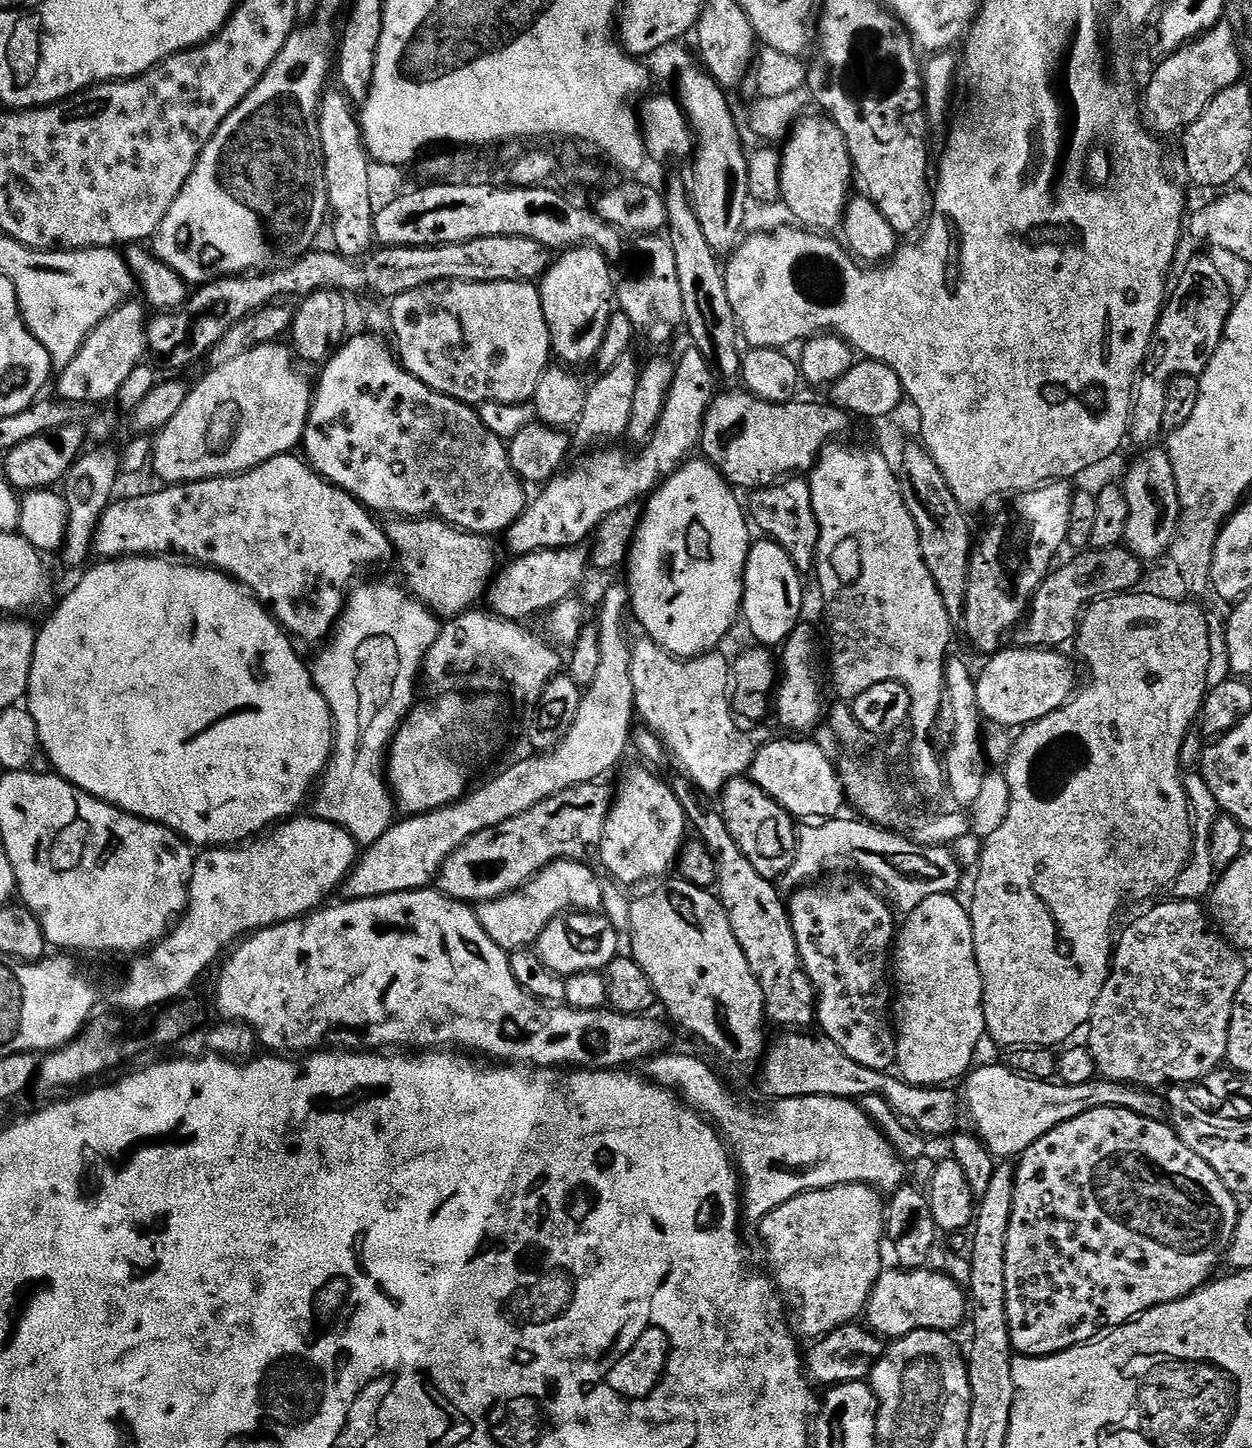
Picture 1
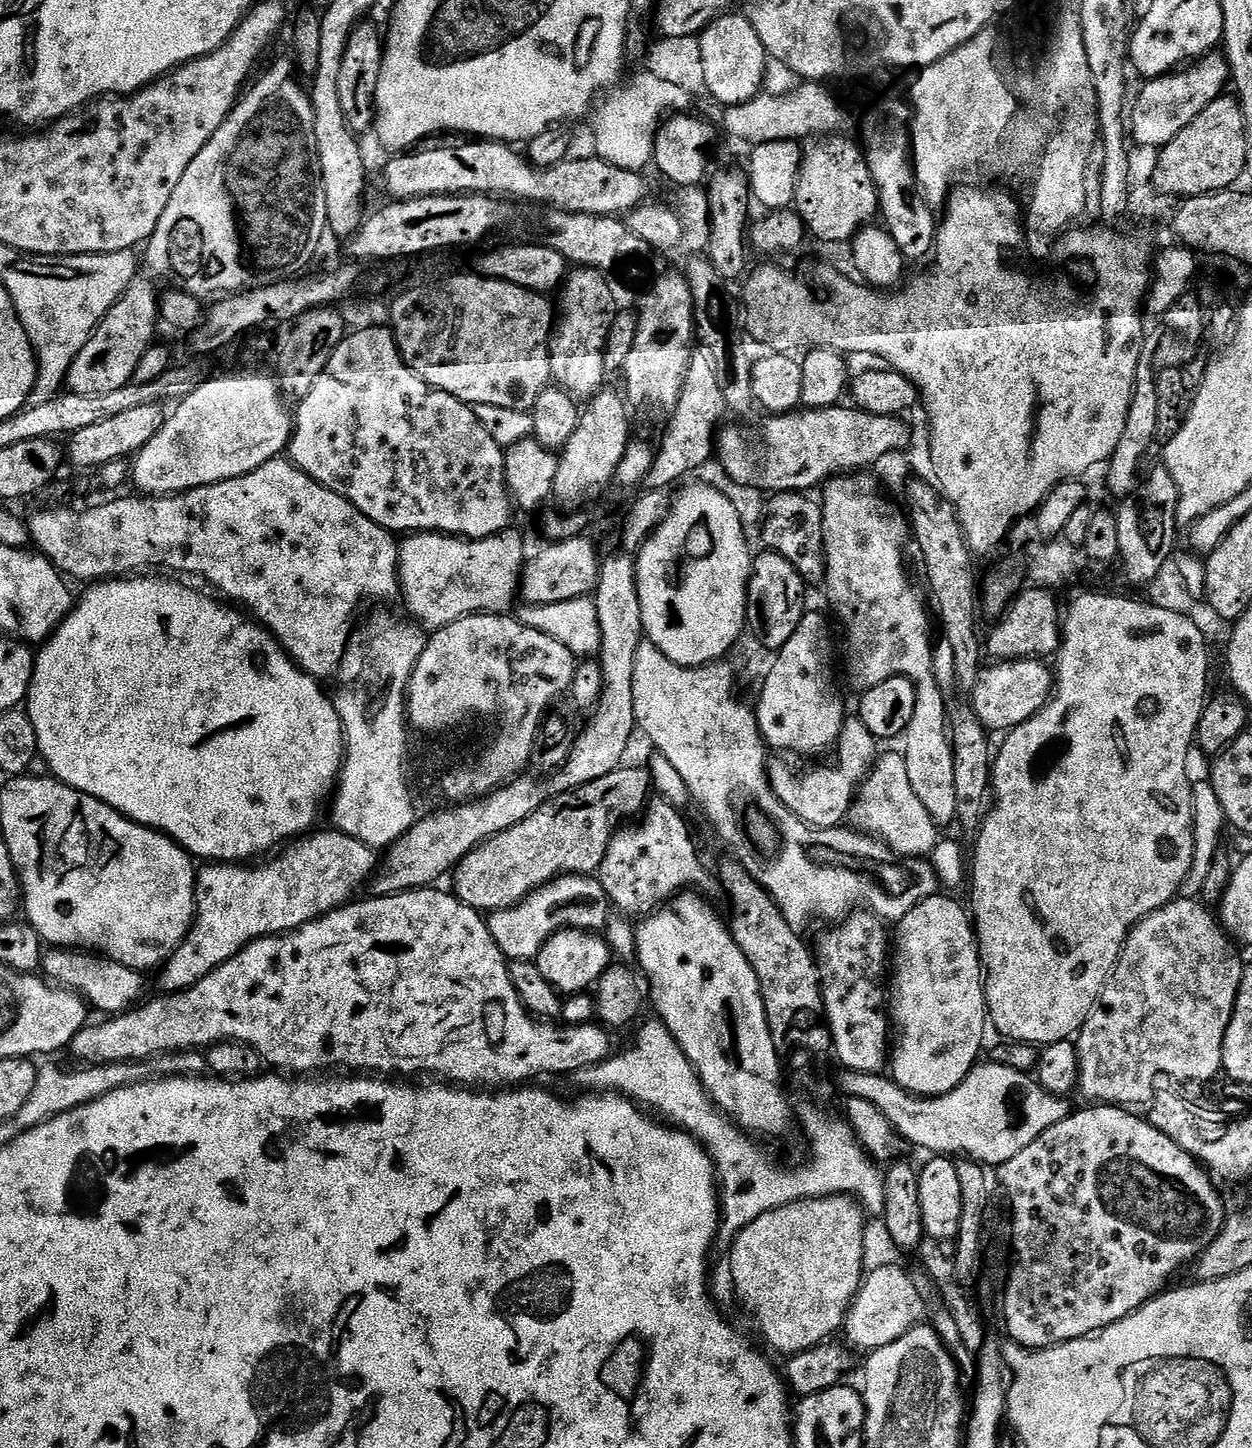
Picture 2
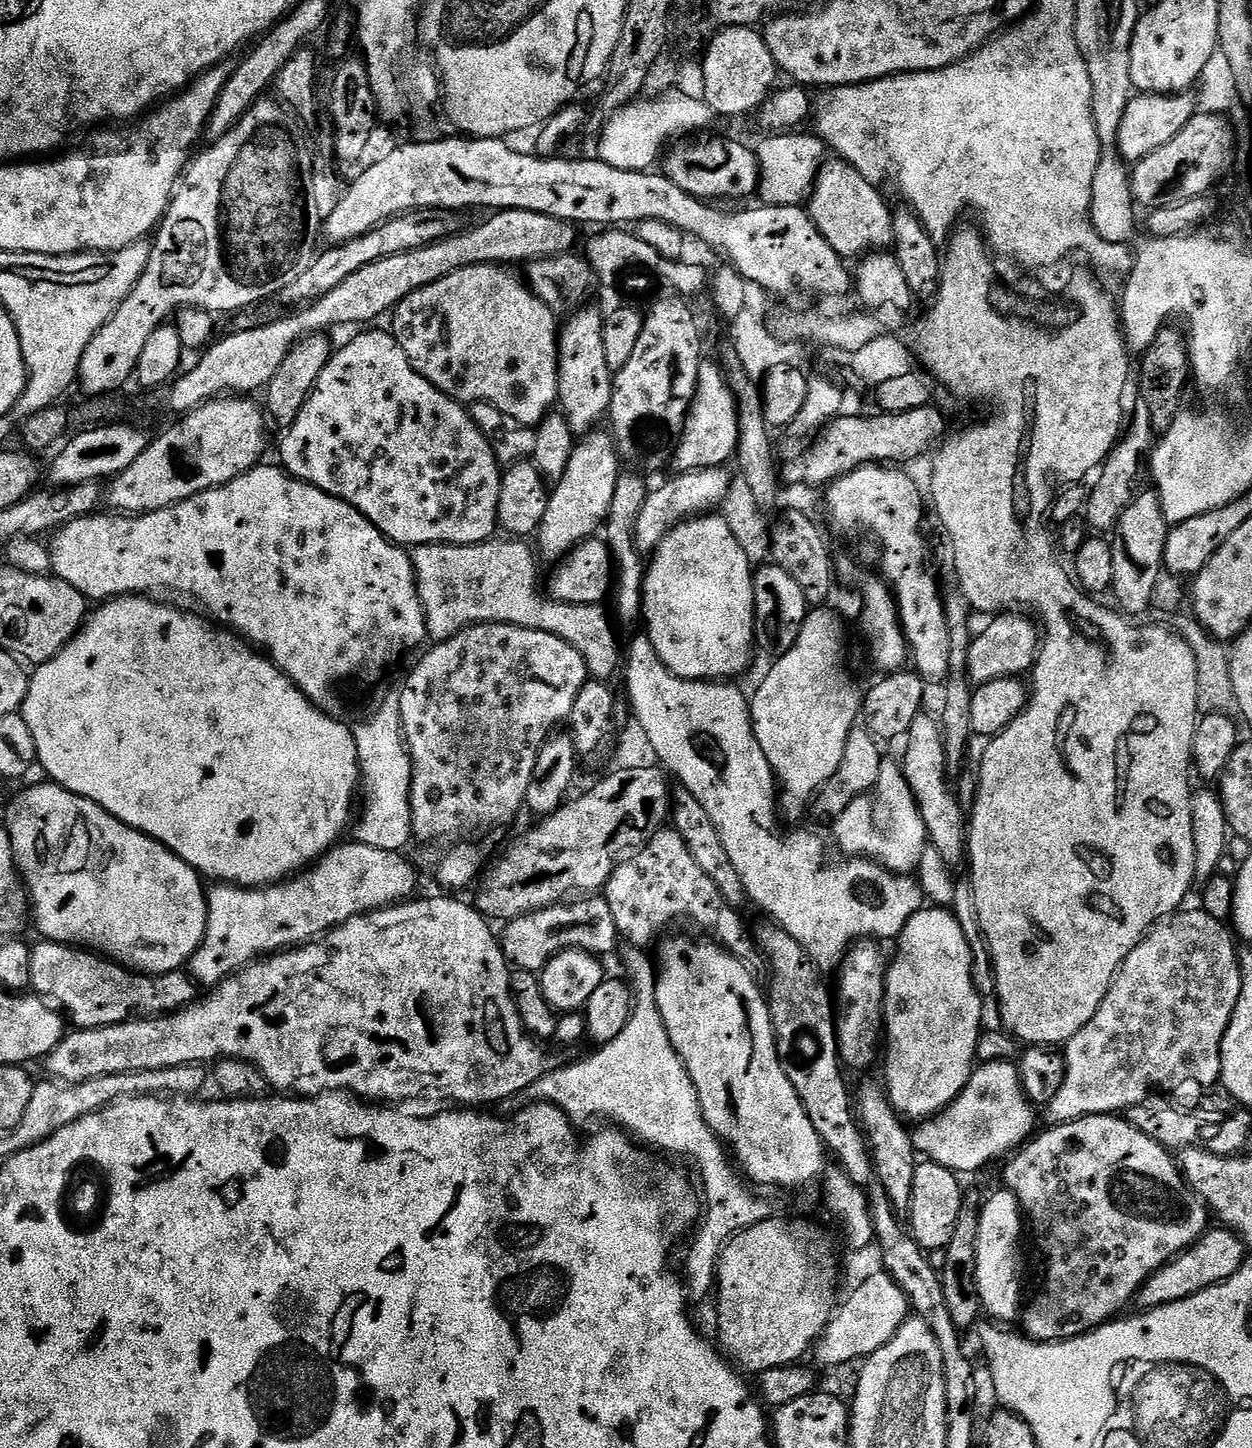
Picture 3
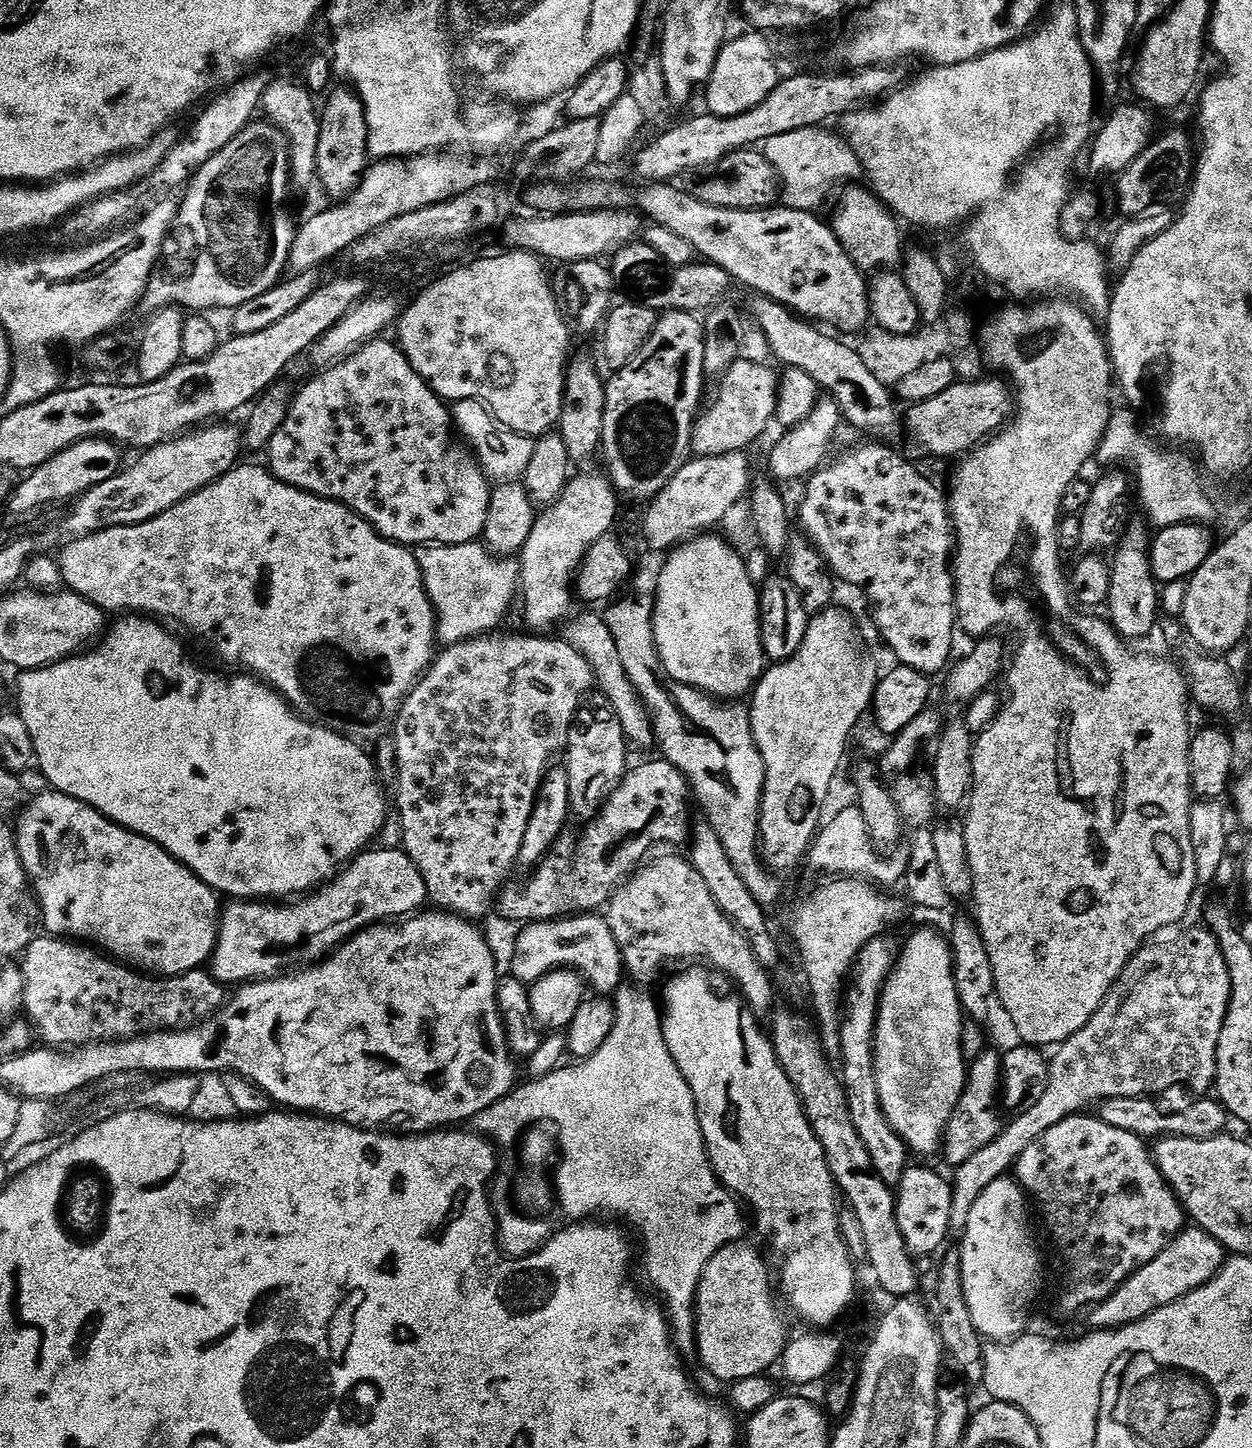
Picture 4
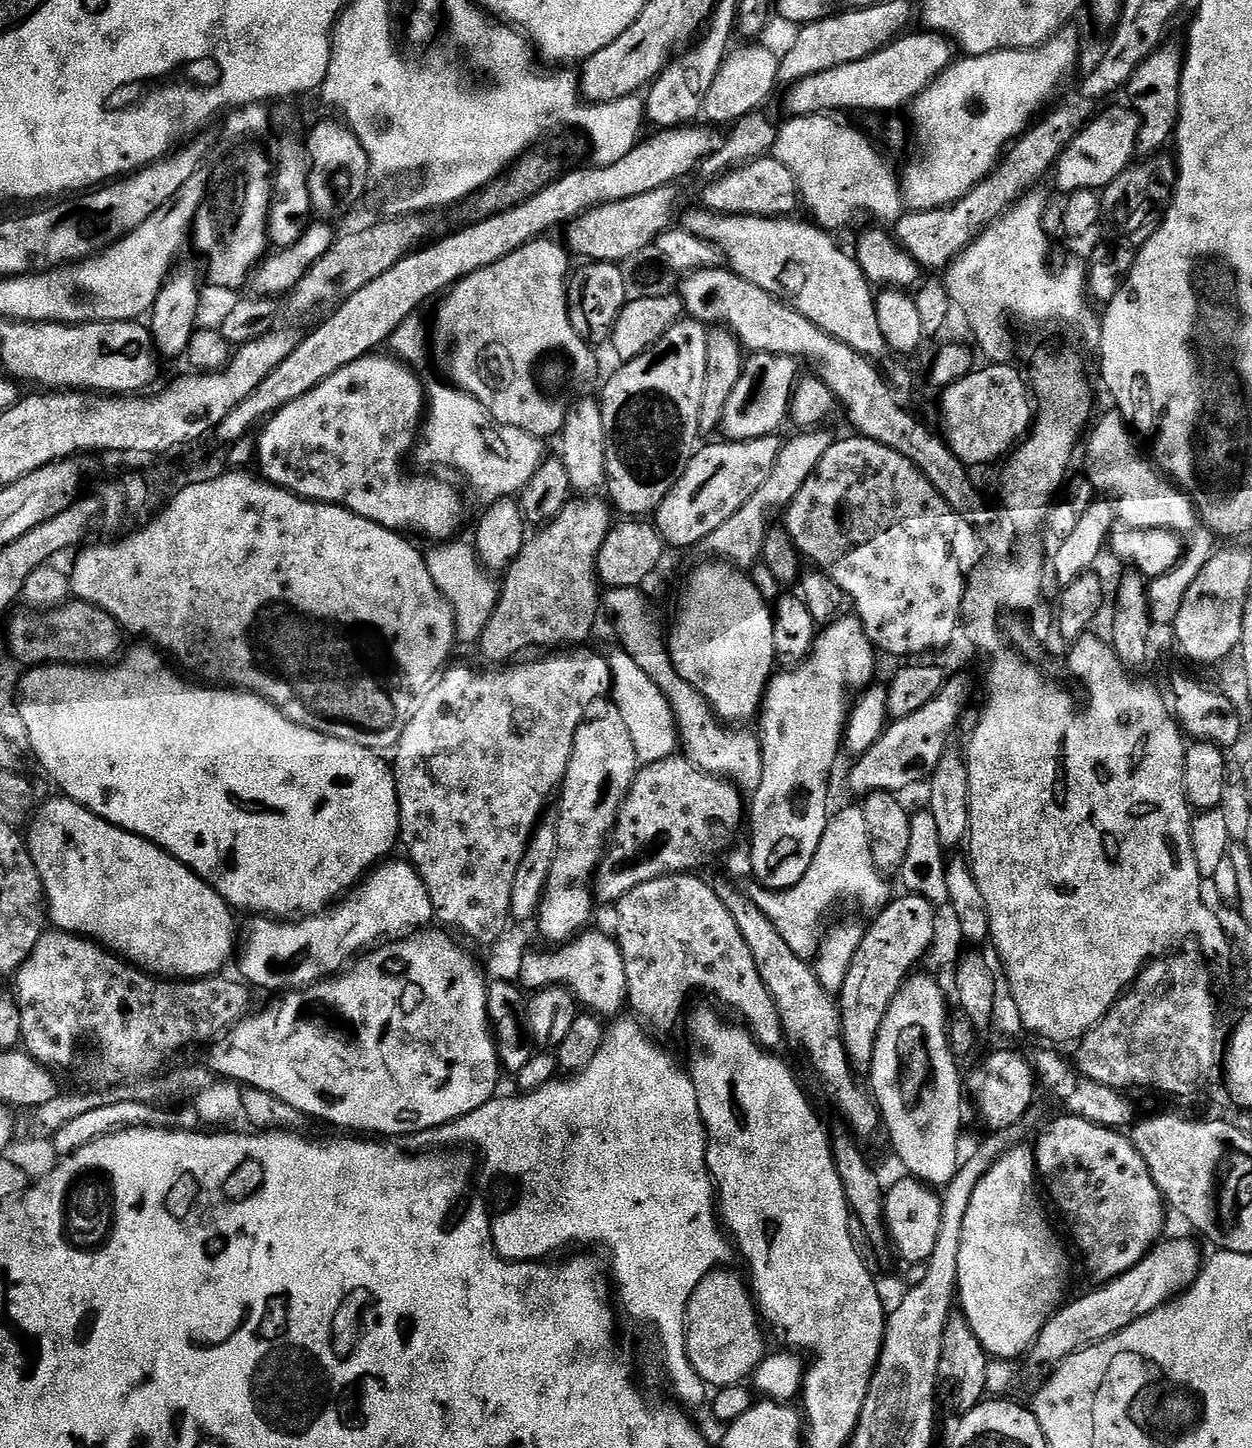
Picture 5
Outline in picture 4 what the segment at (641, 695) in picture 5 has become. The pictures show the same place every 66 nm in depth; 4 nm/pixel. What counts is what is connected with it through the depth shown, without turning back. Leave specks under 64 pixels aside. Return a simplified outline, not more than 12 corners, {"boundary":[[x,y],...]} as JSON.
{"boundary":[[596,610],[563,639],[590,662],[595,687],[635,747],[653,747],[652,716]]}

